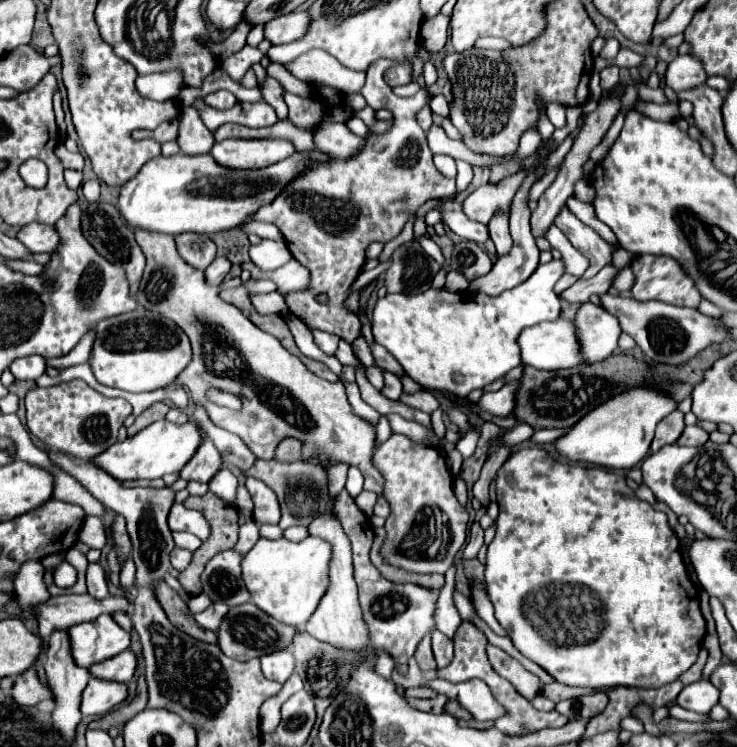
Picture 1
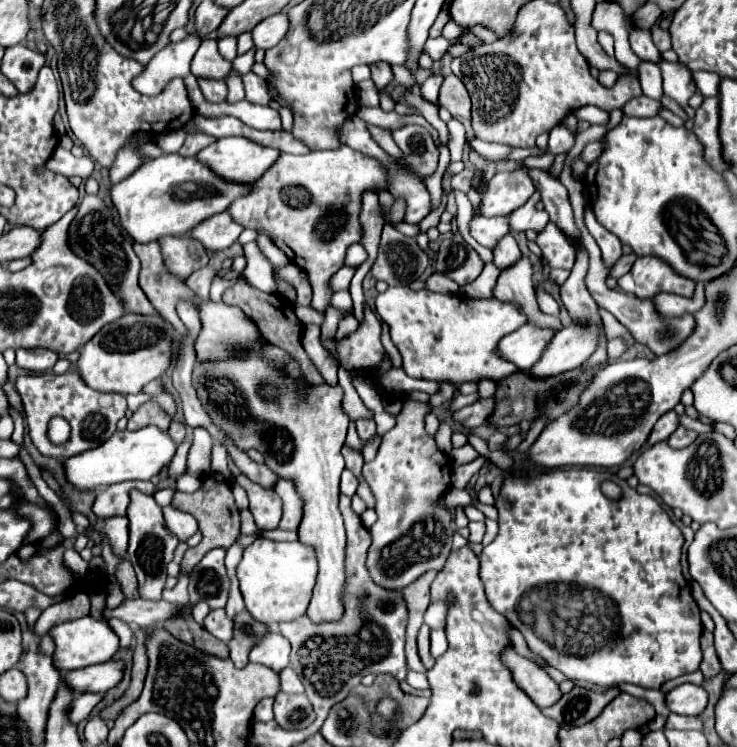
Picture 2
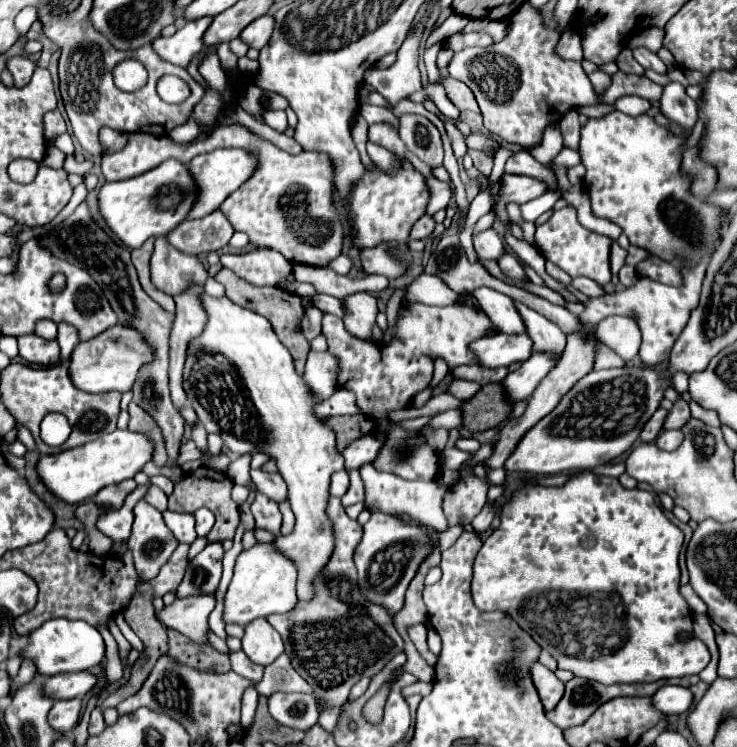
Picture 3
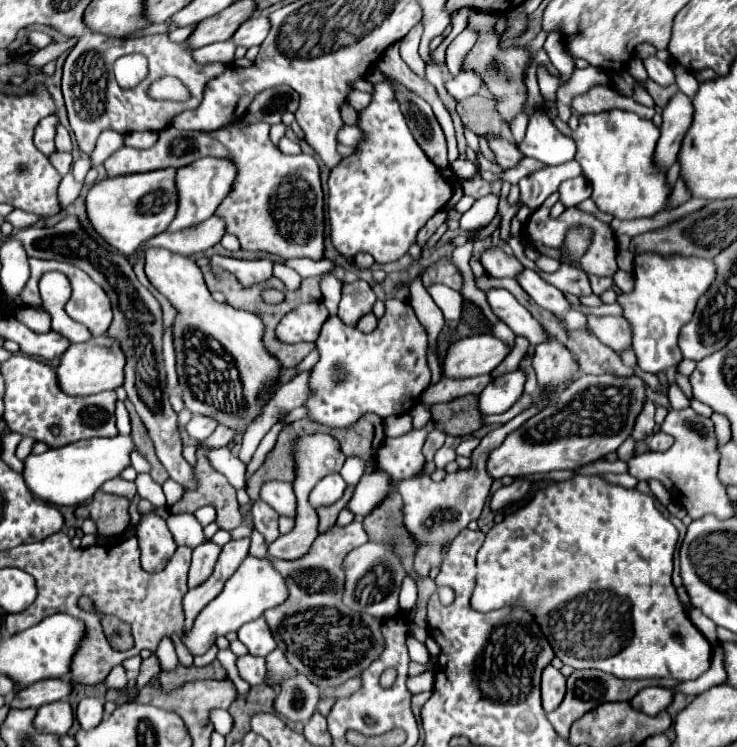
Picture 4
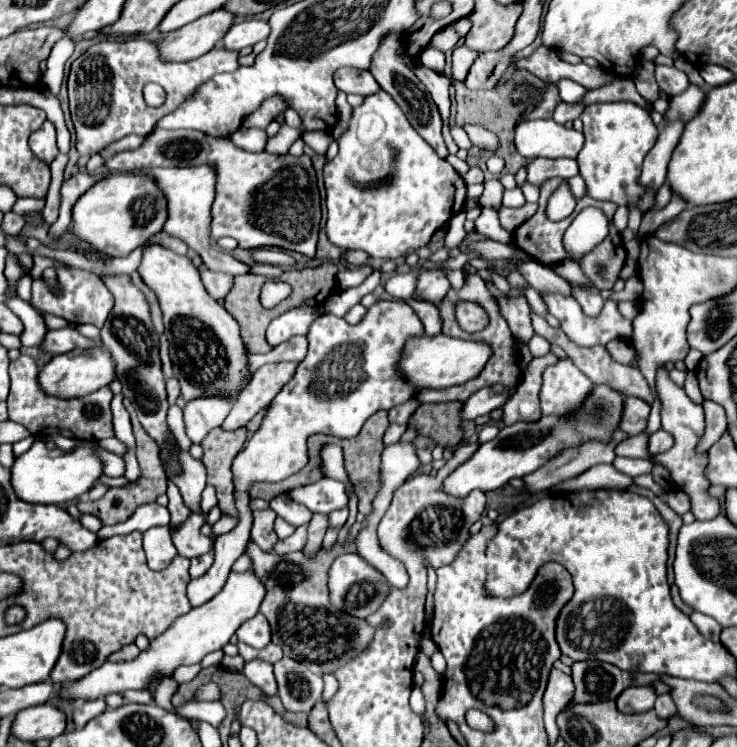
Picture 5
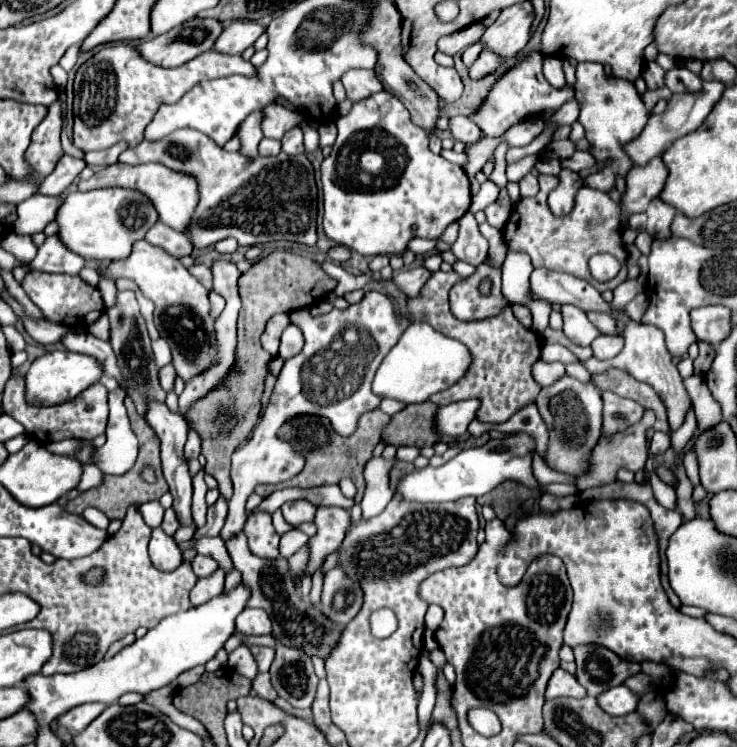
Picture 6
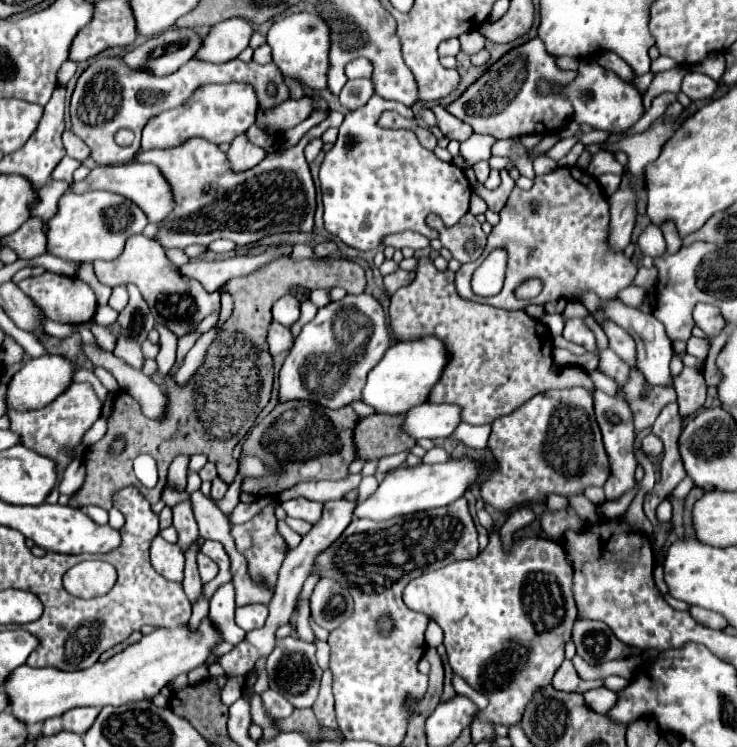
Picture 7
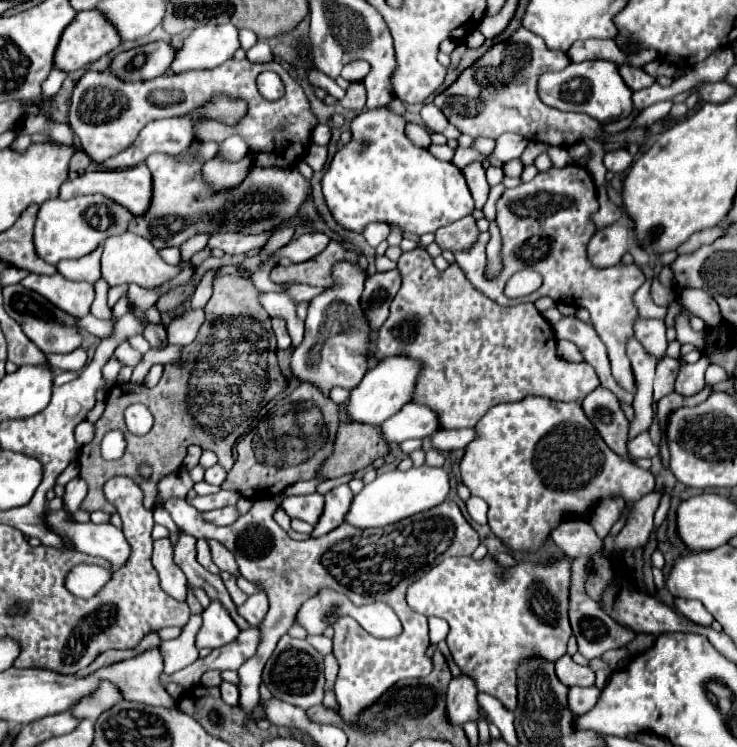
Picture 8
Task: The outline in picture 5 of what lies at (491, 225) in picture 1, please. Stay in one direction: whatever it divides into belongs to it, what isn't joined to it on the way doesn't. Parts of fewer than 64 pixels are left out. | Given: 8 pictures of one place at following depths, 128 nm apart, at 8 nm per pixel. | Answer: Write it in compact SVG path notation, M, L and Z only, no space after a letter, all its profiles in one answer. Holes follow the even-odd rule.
M552 294L544 296L544 302L548 304L548 312L562 322L560 328L566 332L566 336L580 346L608 344L610 340L630 336L628 330L632 330L632 322L618 312L618 302L614 300L608 300L596 318L584 316L580 304L574 298Z

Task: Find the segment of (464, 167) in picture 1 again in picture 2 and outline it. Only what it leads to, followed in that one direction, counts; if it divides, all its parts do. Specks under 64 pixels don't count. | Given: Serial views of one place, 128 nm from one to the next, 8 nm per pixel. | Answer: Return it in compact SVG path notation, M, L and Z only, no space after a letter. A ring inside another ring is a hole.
M450 120L448 122L448 128L452 132L452 142L450 142L450 158L452 162L458 162L462 160L464 156L464 146L466 146L466 130L464 126L458 122L458 120Z

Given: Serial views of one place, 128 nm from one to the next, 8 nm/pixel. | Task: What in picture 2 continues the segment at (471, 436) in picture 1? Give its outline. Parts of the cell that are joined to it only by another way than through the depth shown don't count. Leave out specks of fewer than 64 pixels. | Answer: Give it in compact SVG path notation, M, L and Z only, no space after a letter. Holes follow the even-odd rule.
M466 444L466 446L462 446L462 448L454 448L452 452L450 452L450 458L452 458L452 462L454 464L468 464L468 462L474 462L476 458L480 458L480 454L470 446L470 444Z

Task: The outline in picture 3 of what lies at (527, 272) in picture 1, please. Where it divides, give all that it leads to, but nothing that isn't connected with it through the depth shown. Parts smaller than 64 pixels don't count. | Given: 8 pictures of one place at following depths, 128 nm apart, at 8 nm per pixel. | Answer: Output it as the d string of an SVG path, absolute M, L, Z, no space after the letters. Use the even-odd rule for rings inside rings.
M516 302L516 308L518 308L520 316L526 322L528 336L534 342L534 350L536 352L546 352L552 358L562 356L562 352L566 348L566 336L564 336L564 332L560 332L560 328L556 324L552 324L550 320L546 320L542 314L530 310L528 306Z

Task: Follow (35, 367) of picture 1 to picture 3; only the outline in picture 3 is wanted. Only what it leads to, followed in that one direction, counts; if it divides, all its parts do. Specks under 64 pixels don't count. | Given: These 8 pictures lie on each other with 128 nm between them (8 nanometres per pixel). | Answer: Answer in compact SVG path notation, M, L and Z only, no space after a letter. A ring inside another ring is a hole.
M36 334L18 336L20 358L28 364L38 366L52 366L60 360L60 346L56 340L44 340Z

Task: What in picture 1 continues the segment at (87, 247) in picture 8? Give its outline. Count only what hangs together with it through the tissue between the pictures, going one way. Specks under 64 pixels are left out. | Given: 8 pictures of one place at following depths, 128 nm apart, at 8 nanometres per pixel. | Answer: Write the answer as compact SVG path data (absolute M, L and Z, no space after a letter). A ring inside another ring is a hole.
M312 150L296 152L288 160L260 170L230 170L218 166L210 154L158 156L146 162L134 178L120 186L118 208L134 230L140 228L172 236L182 232L226 232L244 222L252 212L256 212L256 208L274 200L276 194L280 194L280 188L296 178L308 164L326 158L326 154Z

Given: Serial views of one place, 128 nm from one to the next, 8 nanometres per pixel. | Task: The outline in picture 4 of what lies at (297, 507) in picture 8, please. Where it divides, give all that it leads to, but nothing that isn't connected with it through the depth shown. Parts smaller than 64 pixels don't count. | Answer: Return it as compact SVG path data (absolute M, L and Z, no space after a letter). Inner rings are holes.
M268 482L260 490L260 500L270 504L280 516L296 518L296 494L288 482Z

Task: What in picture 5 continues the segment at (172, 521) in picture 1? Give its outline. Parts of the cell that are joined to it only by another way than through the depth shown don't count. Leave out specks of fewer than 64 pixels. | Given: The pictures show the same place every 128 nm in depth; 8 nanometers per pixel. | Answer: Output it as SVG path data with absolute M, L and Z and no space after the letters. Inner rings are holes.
M190 514L190 518L172 534L174 546L176 546L180 556L196 558L196 556L202 556L206 552L212 552L214 540L204 536L204 534L200 534L202 524L204 524L202 516Z

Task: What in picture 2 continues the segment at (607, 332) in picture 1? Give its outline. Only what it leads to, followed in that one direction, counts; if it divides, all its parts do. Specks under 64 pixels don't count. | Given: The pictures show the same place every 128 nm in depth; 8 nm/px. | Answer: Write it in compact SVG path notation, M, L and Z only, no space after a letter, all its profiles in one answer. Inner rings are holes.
M570 324L552 336L540 360L530 370L526 370L526 374L534 376L536 380L544 380L548 376L578 368L596 350L596 344L598 338L594 326Z

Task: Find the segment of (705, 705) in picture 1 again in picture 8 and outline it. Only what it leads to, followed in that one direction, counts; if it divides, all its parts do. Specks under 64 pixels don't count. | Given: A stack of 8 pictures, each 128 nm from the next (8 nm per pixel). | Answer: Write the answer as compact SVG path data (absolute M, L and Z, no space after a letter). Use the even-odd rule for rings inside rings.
M570 686L568 688L568 708L574 714L588 712L588 708L592 708L592 704L596 704L598 696L600 696L600 690L596 686L590 686L590 688Z

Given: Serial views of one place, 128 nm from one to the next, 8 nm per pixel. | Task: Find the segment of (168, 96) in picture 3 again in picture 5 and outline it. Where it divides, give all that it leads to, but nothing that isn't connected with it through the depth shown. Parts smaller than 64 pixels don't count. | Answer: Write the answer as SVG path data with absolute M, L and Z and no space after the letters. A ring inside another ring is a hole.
M153 84L145 85L143 88L143 96L148 105L159 107L164 103L166 94L160 85Z

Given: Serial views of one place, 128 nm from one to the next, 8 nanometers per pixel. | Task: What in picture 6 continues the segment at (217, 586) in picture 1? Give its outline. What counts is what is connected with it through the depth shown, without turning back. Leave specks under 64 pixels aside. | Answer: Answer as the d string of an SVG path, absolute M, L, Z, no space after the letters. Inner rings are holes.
M196 556L194 560L192 560L192 568L194 568L194 574L198 576L198 578L206 578L206 576L210 576L210 574L214 574L216 570L218 570L218 564L216 564L216 560L212 560L210 556Z

